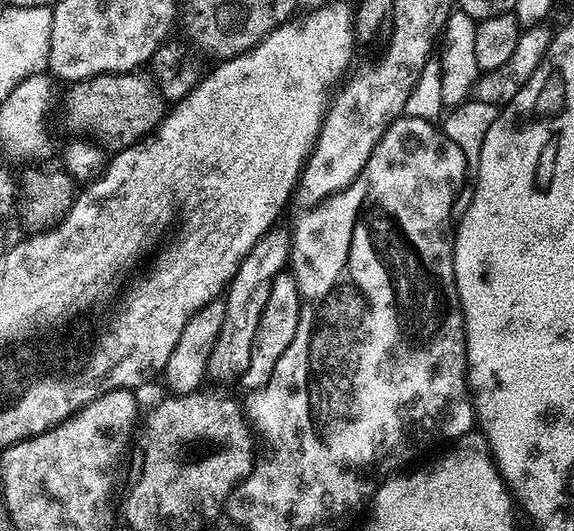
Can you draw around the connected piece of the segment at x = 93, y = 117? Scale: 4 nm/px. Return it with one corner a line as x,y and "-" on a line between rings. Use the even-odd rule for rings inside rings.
125,71
123,73
117,73
114,75
95,75
93,79
83,79
81,83
73,83
67,88
68,90
68,119
76,127
89,127
91,138
95,142
99,143
101,147
107,149
109,152
115,153
123,149
123,147
129,147
135,143
140,142
142,139
148,138
156,130
156,126
162,122
166,114
166,100
164,95
160,92
160,88
155,78
140,75
144,73
137,73
136,71

